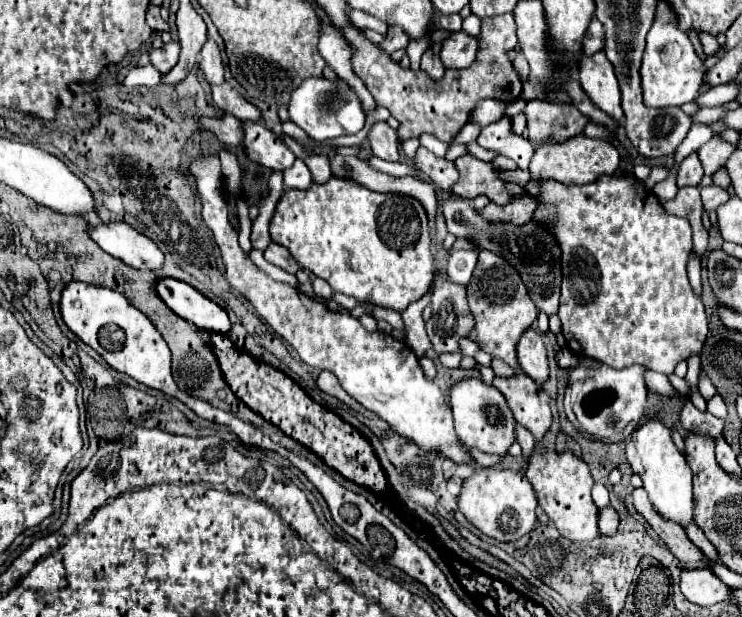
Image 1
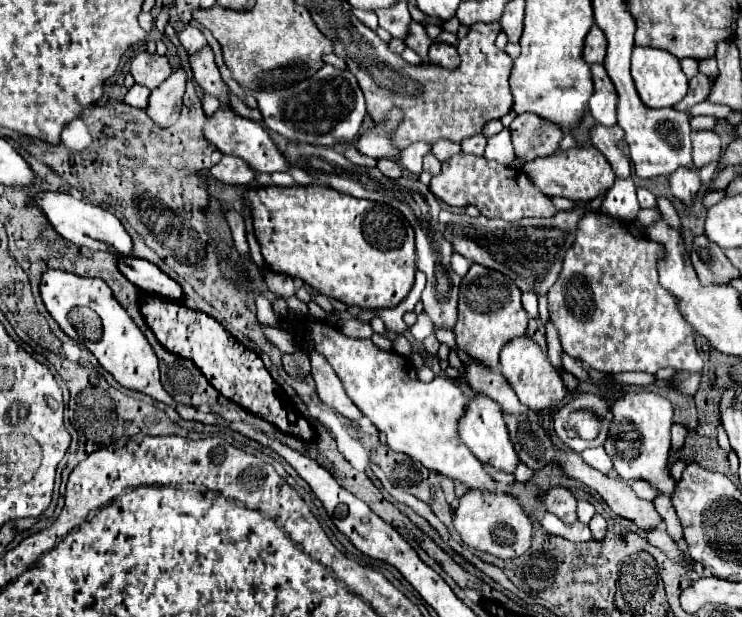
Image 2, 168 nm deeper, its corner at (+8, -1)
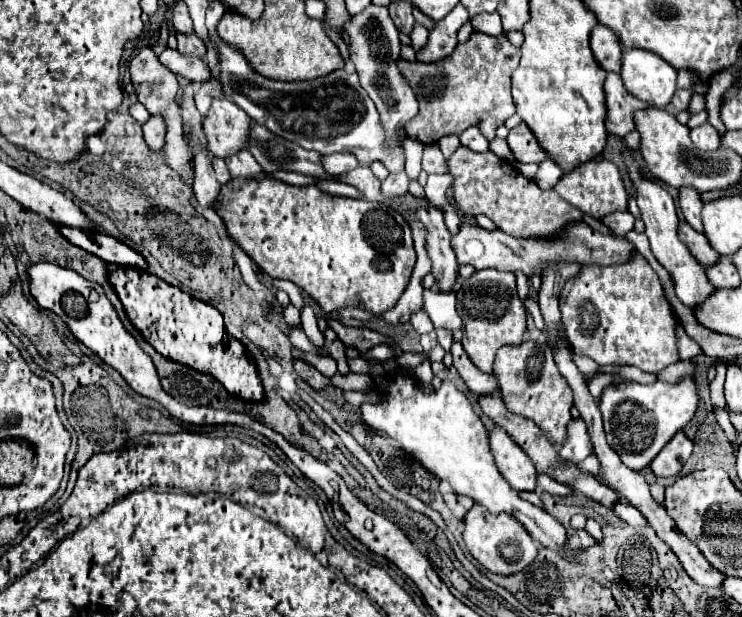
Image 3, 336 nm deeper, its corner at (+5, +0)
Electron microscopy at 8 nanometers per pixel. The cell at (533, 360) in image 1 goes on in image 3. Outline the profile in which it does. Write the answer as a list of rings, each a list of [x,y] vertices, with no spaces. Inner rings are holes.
[[[535,341],[505,345],[501,347],[501,351],[497,351],[493,371],[499,379],[499,393],[505,405],[509,407],[509,411],[517,415],[525,415],[527,419],[533,419],[551,443],[561,445],[565,439],[565,427],[571,421],[569,409],[573,405],[573,393],[569,391],[569,385],[565,383],[565,379],[561,379],[561,373],[553,363],[549,345],[535,343]]]

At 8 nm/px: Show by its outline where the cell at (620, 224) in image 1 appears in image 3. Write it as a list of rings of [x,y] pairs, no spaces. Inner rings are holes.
[[[637,251],[625,263],[601,267],[583,265],[581,271],[565,283],[561,291],[561,321],[567,331],[567,339],[577,355],[587,355],[599,365],[635,365],[649,373],[659,373],[661,369],[681,361],[677,345],[679,319],[675,317],[657,273],[651,269],[645,257]]]

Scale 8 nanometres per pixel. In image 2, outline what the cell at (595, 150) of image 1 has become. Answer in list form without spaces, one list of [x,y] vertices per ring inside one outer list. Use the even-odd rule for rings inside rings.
[[[594,146],[572,148],[572,150],[566,150],[566,152],[554,152],[552,156],[536,158],[532,162],[526,162],[522,166],[522,170],[530,176],[530,180],[546,196],[562,196],[562,198],[568,198],[568,200],[574,200],[574,202],[590,202],[590,200],[598,198],[600,194],[608,192],[614,186],[614,180],[616,180],[616,174],[614,174],[610,162]]]

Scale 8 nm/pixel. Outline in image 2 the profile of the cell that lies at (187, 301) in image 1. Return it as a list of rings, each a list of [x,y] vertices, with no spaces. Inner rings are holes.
[[[134,256],[118,258],[118,270],[140,290],[148,294],[158,294],[174,302],[182,302],[182,288],[176,280],[166,276],[158,266],[148,260],[140,260]]]

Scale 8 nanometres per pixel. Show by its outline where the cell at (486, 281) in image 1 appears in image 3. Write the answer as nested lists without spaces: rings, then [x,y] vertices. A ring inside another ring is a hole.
[[[483,269],[475,271],[469,279],[463,279],[461,289],[457,291],[457,313],[463,319],[463,349],[485,373],[493,371],[497,349],[521,343],[527,331],[527,311],[517,295],[517,281],[513,273]]]

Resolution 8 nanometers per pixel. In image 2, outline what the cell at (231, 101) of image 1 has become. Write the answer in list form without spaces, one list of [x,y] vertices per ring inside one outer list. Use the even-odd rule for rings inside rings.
[[[210,46],[190,54],[188,60],[190,60],[190,68],[194,72],[194,80],[202,86],[202,90],[214,94],[222,104],[226,104],[228,88],[220,78],[220,72],[218,72],[218,68],[214,64],[214,54],[212,54]]]

